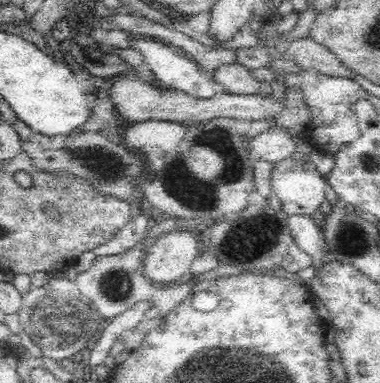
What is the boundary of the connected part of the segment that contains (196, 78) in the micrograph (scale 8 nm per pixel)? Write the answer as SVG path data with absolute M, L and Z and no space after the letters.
M147 38L137 39L136 49L143 54L144 62L155 77L167 87L201 100L212 99L217 94L218 86L201 72L201 67L174 49Z

